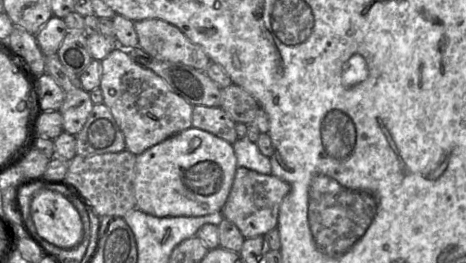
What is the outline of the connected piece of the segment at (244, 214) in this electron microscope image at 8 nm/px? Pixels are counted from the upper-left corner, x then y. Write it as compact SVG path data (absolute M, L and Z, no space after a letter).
M237 167L222 215L237 226L245 239L265 235L277 228L280 204L289 190L290 185L273 174L261 174L245 167Z

